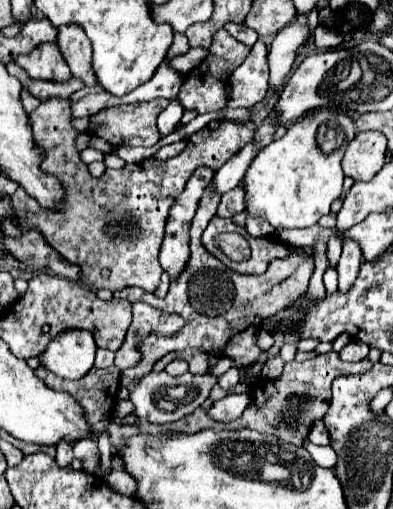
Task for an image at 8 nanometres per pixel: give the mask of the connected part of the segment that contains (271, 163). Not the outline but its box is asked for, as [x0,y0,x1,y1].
[245,109,357,227]

